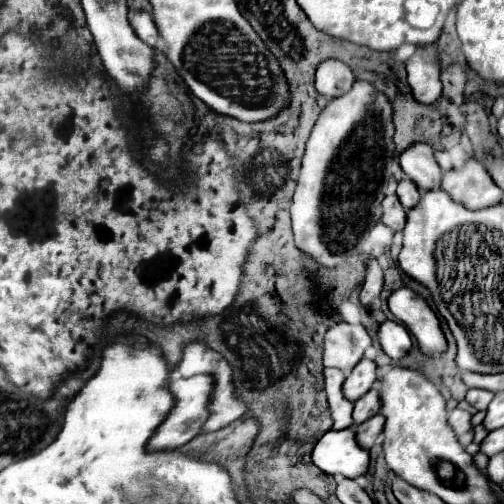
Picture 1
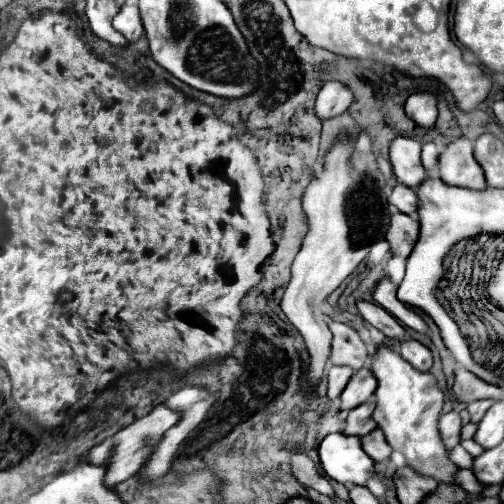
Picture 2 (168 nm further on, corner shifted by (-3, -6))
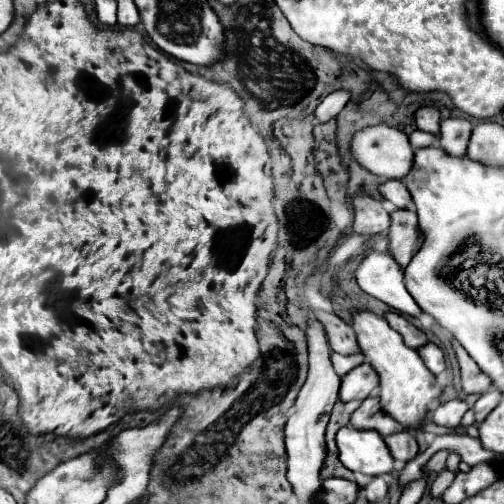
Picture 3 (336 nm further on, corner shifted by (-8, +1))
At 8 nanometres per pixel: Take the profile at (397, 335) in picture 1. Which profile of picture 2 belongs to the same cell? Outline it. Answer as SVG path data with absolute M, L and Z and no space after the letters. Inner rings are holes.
M411 338L401 340L399 352L401 352L401 356L403 356L413 368L417 368L417 370L421 370L421 372L427 372L427 370L431 368L431 364L433 364L433 356L431 356L429 348L425 348L425 346L423 346L421 342L417 342L417 340L411 340Z

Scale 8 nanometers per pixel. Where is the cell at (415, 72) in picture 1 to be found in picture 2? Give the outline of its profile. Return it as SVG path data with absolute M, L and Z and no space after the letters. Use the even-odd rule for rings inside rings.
M413 92L407 98L405 112L419 126L433 126L437 120L437 96L431 92Z

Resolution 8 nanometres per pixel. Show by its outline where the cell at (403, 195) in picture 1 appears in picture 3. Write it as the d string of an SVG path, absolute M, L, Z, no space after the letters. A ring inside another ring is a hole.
M388 179L388 181L380 183L378 191L380 191L380 195L382 195L384 199L392 201L398 209L414 207L414 205L412 205L412 199L410 199L408 189L406 189L406 187L404 187L404 183L402 183L402 181L398 181L398 179Z

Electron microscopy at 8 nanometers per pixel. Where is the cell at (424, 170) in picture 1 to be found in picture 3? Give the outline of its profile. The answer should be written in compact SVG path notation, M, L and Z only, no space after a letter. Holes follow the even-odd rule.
M374 125L356 131L350 139L350 151L358 165L382 179L404 179L408 175L408 169L412 167L414 157L414 149L410 147L408 137L402 131L388 125Z

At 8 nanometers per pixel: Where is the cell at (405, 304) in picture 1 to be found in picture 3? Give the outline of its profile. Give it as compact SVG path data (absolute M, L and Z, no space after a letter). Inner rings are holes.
M370 251L356 267L354 275L362 291L384 301L392 309L412 317L422 313L404 287L404 271L388 253Z

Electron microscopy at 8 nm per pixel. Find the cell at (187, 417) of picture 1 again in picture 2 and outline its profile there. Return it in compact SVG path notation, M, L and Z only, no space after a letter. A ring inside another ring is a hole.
M159 404L159 406L155 406L147 416L135 420L133 424L129 424L127 428L123 428L121 432L117 432L113 440L105 440L105 442L97 444L93 450L89 450L87 460L93 462L93 464L105 464L105 462L107 462L105 484L107 484L109 488L113 488L113 486L117 486L119 482L127 480L129 476L135 476L135 474L145 466L145 462L149 460L149 456L151 456L155 444L159 444L159 440L165 436L165 432L167 432L169 428L173 428L175 424L179 424L179 420L181 420L181 412L177 412L177 410L173 410L173 408L165 406L165 404Z

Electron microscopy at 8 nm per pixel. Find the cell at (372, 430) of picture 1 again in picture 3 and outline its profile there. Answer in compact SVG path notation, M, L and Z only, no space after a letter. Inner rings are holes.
M394 433L392 437L384 437L384 441L390 447L392 457L396 461L408 463L410 459L414 459L418 455L418 443L412 433Z

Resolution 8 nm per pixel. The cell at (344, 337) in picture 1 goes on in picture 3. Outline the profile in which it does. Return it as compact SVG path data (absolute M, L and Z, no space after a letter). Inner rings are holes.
M310 311L310 315L322 323L332 351L342 355L360 353L360 349L356 349L356 335L352 333L352 327L348 323L344 323L334 313L326 313L326 311Z

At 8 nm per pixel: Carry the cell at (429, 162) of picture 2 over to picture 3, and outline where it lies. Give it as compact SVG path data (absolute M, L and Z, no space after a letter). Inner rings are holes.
M412 131L410 133L410 145L414 147L414 149L420 149L420 147L428 147L428 145L432 145L434 143L434 135L430 135L430 133L424 133L424 131Z

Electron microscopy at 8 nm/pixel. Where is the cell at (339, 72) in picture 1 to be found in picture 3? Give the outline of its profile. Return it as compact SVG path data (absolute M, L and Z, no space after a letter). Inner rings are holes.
M336 91L336 93L330 93L316 109L316 121L318 123L326 123L334 117L338 117L338 113L344 109L344 105L348 103L350 99L350 93L348 91Z

